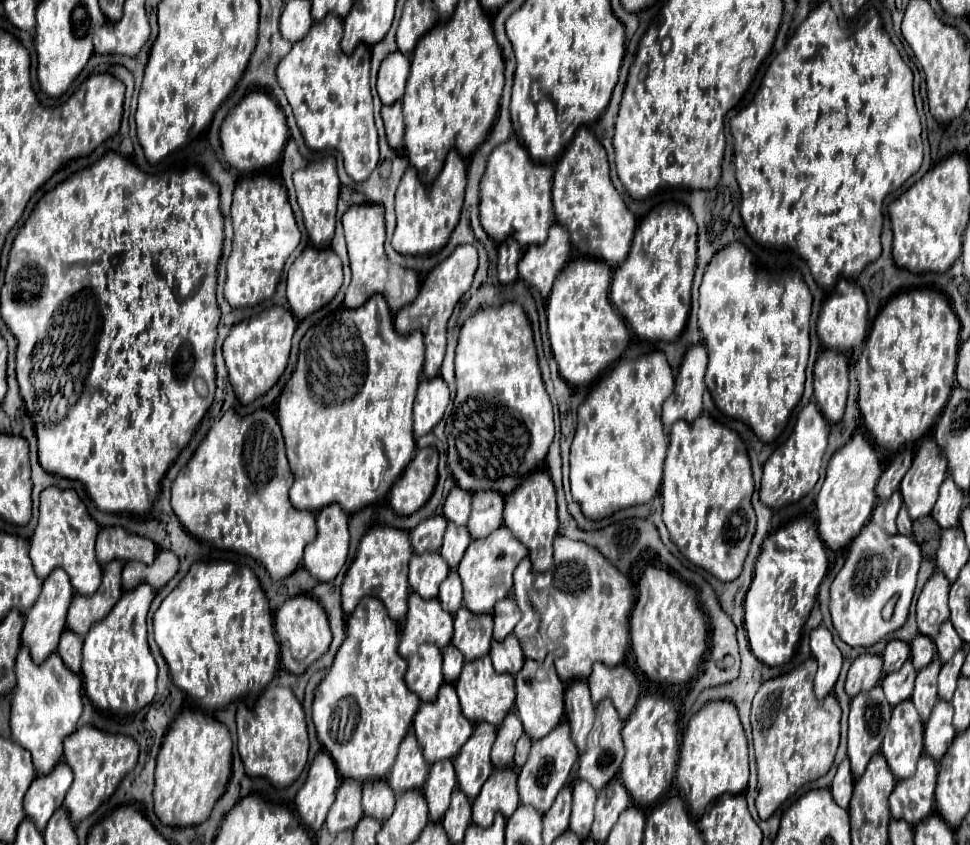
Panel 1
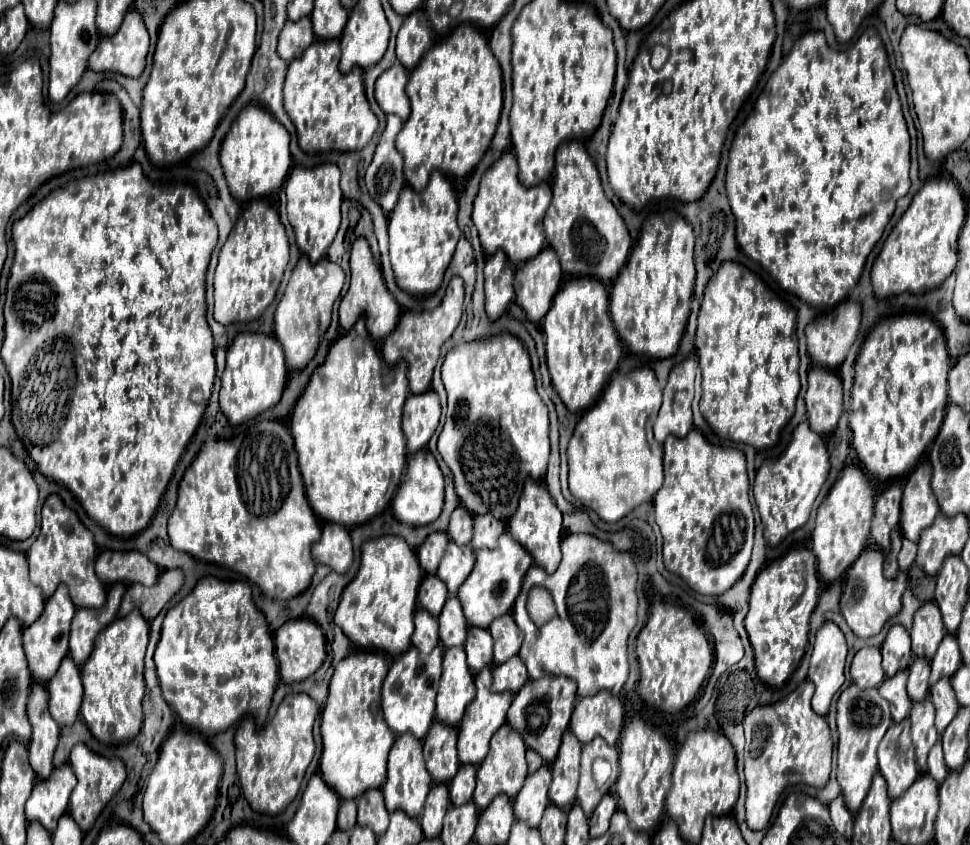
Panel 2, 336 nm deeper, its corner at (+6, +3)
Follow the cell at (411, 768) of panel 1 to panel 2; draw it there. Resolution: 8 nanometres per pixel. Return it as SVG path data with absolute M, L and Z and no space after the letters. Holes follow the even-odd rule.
M402 734L396 738L390 758L388 758L388 782L382 786L382 794L386 798L386 806L390 812L404 810L410 818L418 818L424 808L426 794L432 786L432 776L426 770L424 764L424 754L422 754L422 740L412 738L412 734Z

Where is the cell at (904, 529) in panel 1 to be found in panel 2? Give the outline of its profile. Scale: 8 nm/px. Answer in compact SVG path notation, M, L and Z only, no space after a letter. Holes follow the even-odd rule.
M902 538L902 550L898 554L900 568L908 572L908 568L914 564L914 558L916 558L916 544L914 542L908 542L906 538Z

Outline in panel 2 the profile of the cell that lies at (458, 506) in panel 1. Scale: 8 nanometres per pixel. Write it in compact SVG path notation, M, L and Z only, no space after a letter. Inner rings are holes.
M458 506L450 518L450 526L448 526L448 536L450 540L458 542L460 546L468 546L472 540L472 514L464 508Z

